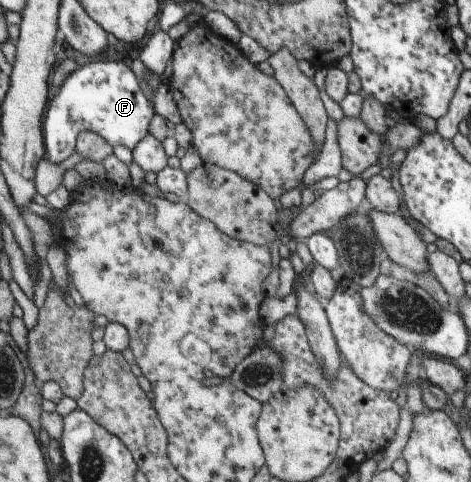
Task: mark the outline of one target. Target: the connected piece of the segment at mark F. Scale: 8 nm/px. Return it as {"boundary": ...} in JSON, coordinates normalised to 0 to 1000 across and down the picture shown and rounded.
{"boundary":[[[208,127],[159,143],[123,180],[123,193],[106,205],[89,247],[93,322],[106,338],[127,338],[159,313],[161,284],[176,272],[208,276],[234,305],[259,301],[280,317],[289,297],[312,278],[312,263],[329,230],[297,185],[280,145],[259,129]]]}

